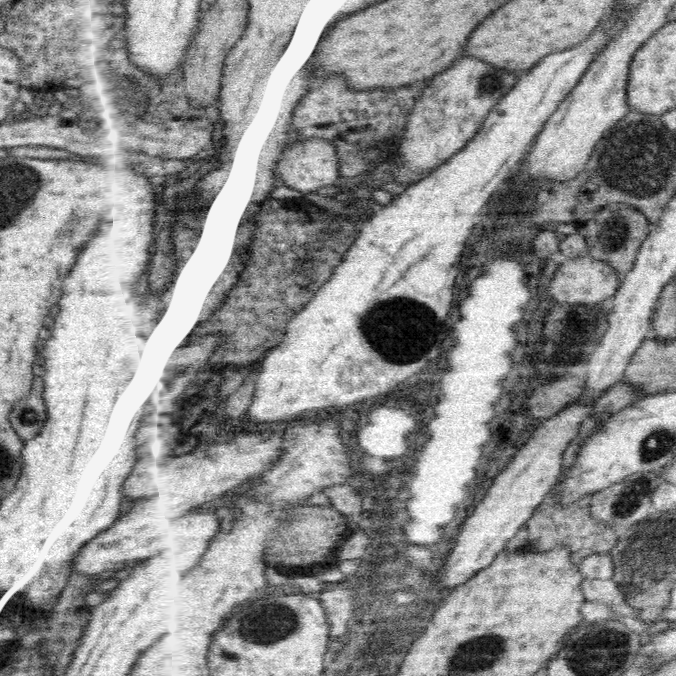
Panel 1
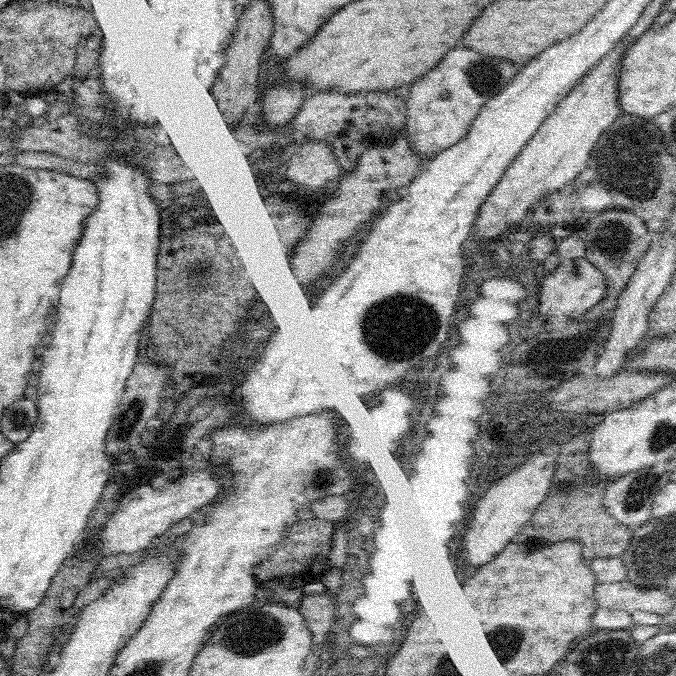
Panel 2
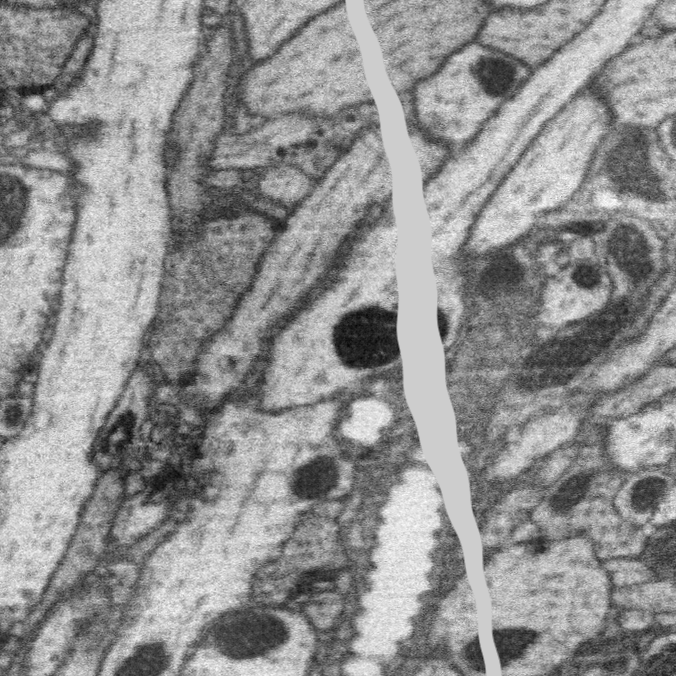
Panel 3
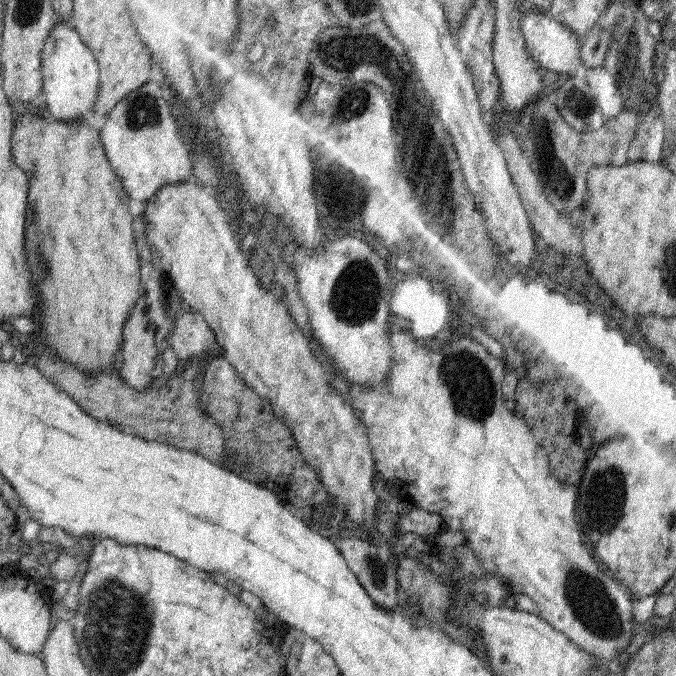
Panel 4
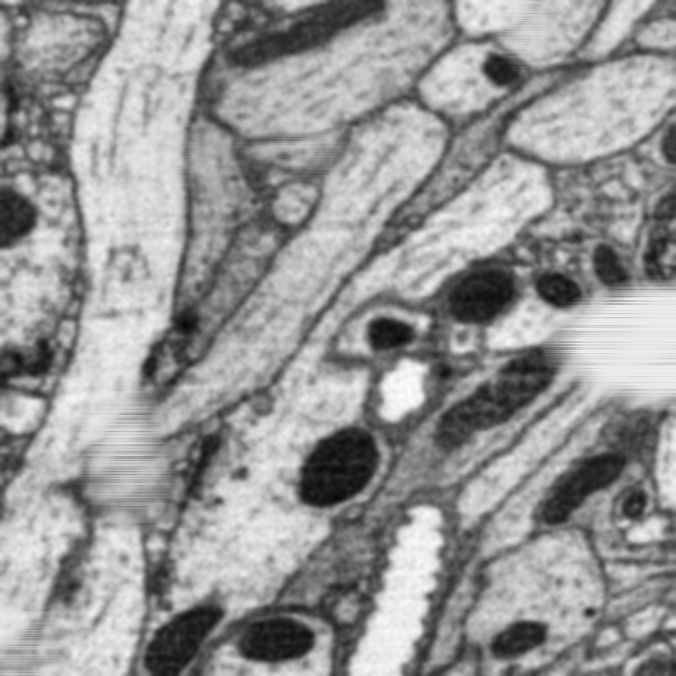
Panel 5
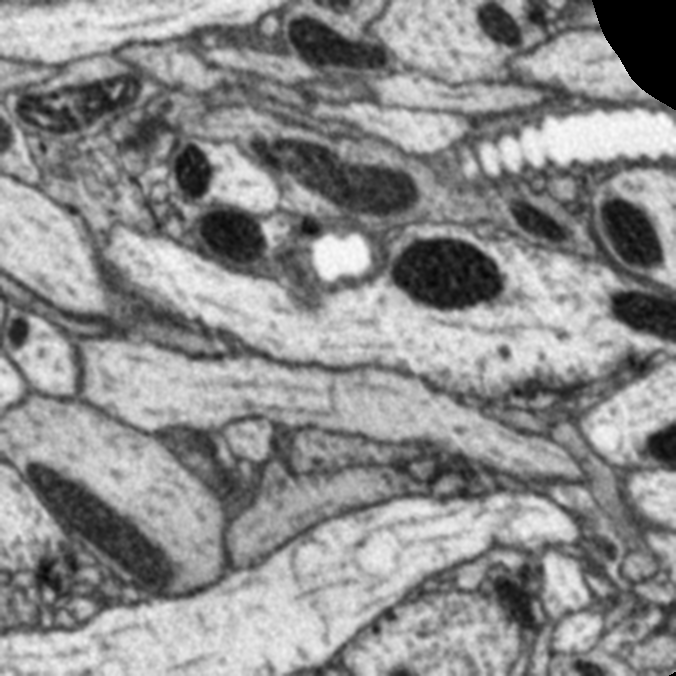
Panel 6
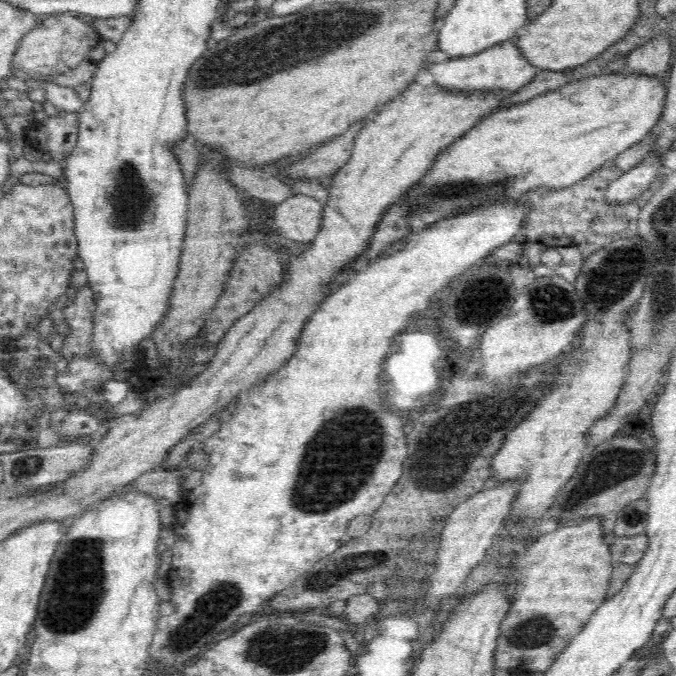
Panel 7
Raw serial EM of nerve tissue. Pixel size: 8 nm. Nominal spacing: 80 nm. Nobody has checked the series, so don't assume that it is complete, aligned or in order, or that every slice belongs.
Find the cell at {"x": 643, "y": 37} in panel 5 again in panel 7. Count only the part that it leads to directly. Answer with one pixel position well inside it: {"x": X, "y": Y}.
{"x": 654, "y": 59}

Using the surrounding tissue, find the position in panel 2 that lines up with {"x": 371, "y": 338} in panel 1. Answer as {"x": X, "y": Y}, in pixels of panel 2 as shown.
{"x": 371, "y": 335}

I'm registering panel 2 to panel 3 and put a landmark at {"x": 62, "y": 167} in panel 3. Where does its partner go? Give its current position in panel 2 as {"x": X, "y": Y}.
{"x": 65, "y": 172}

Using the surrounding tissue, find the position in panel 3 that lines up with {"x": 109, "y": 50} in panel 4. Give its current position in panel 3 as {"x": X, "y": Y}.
{"x": 553, "y": 21}

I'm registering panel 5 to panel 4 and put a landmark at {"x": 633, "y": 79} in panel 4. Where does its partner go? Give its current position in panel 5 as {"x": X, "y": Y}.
{"x": 674, "y": 543}

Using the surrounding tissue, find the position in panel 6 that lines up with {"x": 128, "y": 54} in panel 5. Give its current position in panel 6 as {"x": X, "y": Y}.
{"x": 200, "y": 663}

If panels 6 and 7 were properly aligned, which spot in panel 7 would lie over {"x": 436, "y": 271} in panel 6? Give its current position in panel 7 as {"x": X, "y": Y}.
{"x": 346, "y": 456}

